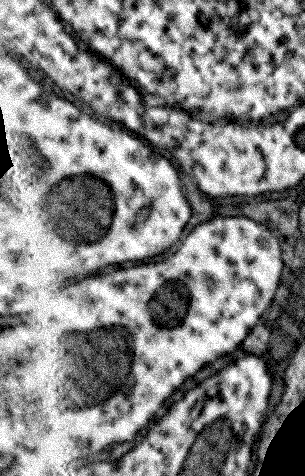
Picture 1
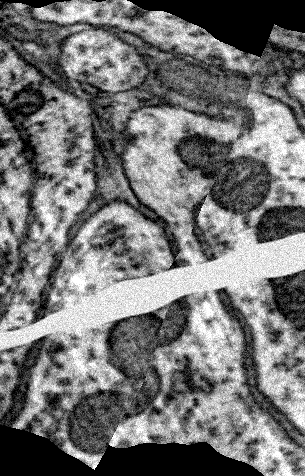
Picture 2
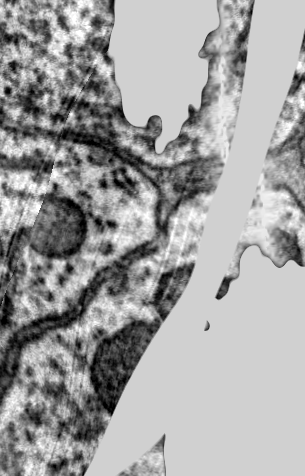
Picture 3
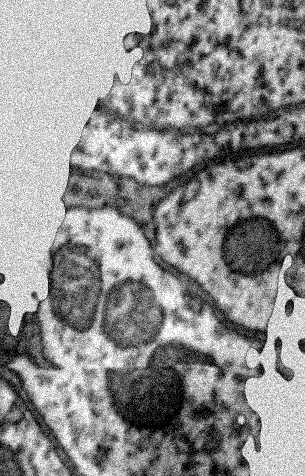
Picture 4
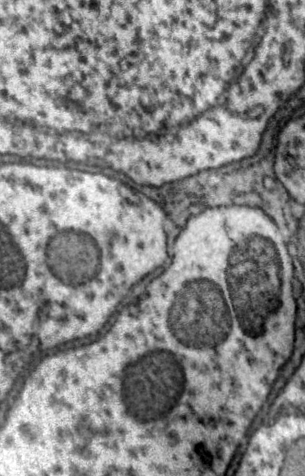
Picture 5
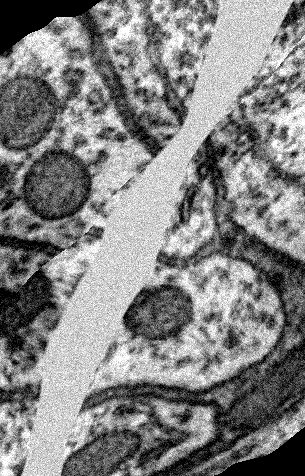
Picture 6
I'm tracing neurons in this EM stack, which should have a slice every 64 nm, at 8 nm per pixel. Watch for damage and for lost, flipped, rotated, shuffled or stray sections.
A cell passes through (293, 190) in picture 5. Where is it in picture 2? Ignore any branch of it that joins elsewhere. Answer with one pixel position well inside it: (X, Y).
(92, 56)

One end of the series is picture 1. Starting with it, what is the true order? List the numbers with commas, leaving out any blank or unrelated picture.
1, 6, 2, 3, 4, 5

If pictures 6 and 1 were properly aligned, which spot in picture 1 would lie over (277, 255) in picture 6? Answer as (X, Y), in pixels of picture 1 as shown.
(253, 199)

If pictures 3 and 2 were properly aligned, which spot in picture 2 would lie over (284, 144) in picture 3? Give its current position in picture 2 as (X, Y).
(91, 108)

